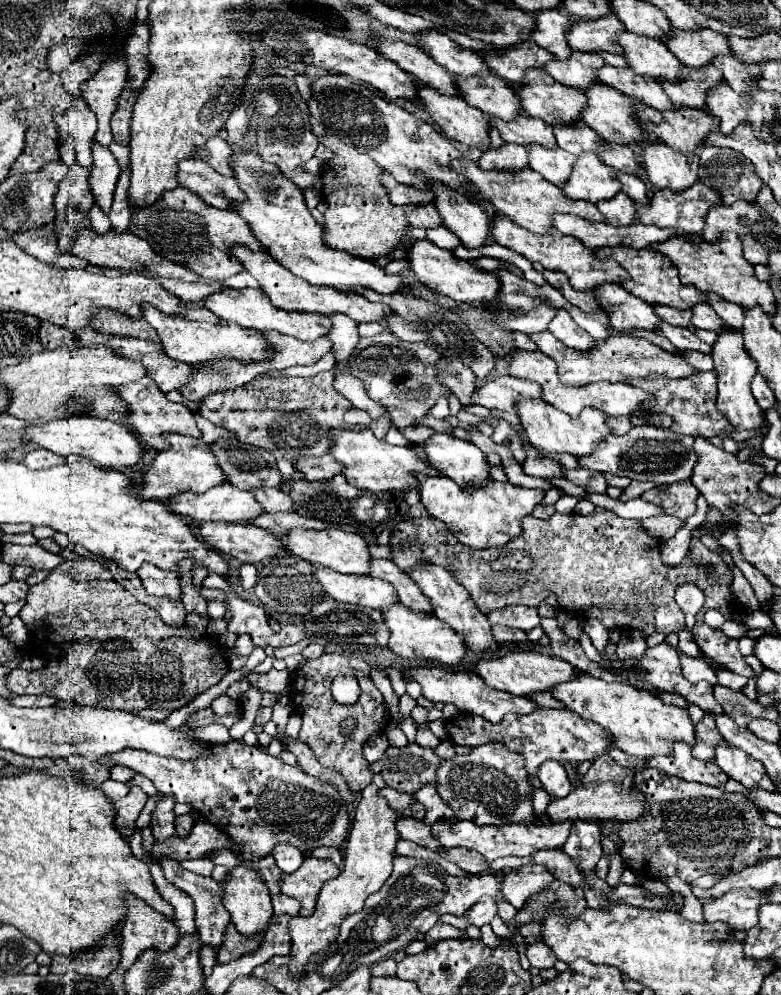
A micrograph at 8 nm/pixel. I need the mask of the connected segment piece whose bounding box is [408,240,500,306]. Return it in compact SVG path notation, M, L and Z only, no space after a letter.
M418 240L408 248L408 262L410 262L412 272L416 274L416 278L422 284L426 284L434 292L450 296L456 302L466 302L466 304L478 306L482 302L492 302L498 296L500 280L494 272L486 272L468 260L460 260L450 250L438 248L430 240Z

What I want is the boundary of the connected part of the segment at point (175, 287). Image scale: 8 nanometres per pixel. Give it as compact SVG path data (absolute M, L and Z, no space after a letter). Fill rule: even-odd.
M162 280L162 284L166 286L166 291L182 296L182 300L186 300L186 302L204 300L206 296L210 296L210 294L226 288L226 286L220 284L220 282L206 284L206 282L189 283L180 280Z

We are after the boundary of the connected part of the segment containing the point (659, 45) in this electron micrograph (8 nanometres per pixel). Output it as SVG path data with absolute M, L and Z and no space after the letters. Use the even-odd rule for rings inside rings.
M624 32L620 36L620 46L624 48L624 58L630 68L648 78L678 82L682 62L666 48L664 42Z

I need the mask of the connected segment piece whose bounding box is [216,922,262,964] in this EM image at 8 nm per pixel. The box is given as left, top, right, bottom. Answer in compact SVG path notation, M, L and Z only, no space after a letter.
M230 922L228 928L226 928L226 932L224 932L224 942L222 942L222 946L220 946L218 954L216 954L216 960L220 964L228 964L228 962L240 958L242 954L248 954L248 952L258 950L260 942L262 942L262 936L250 936L250 938L248 936L242 936L234 928L234 924Z

